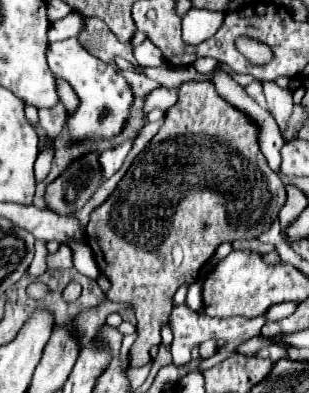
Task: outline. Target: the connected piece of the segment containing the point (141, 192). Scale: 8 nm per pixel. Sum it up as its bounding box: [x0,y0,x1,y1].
[85,80,287,366]

